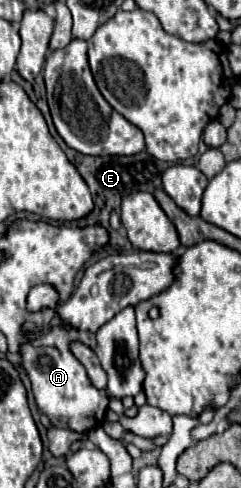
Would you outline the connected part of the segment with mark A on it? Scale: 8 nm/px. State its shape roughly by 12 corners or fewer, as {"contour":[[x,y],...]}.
{"contour":[[58,325],[22,346],[36,406],[88,432],[110,398],[68,348],[95,333]]}

